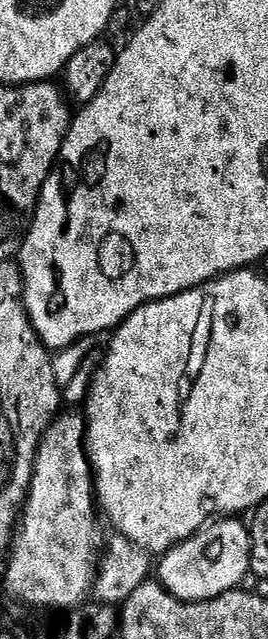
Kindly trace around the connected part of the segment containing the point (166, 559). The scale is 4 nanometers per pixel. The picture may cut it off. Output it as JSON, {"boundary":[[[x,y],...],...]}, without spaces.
{"boundary":[[[221,517],[216,521],[210,522],[201,528],[196,535],[185,539],[178,547],[173,547],[170,551],[164,552],[159,559],[159,571],[161,575],[159,582],[176,599],[182,599],[188,603],[198,603],[219,597],[228,591],[236,591],[242,586],[245,575],[250,574],[249,562],[251,561],[251,545],[249,540],[249,527],[241,524],[242,520],[237,517]]]}

